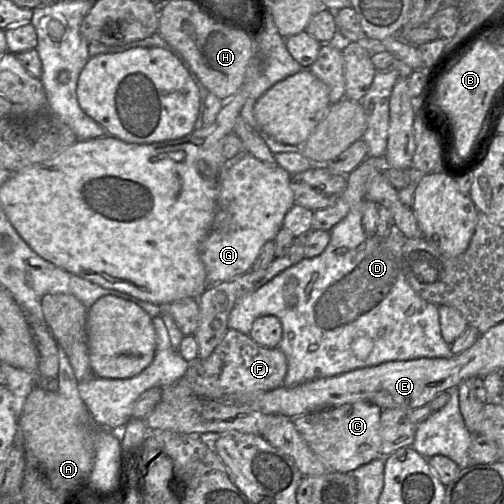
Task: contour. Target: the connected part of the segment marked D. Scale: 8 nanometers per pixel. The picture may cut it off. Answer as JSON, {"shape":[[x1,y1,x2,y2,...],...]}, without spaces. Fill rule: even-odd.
{"shape":[[363,202,358,203,351,208,346,217,330,230,331,239,320,255,313,258,303,258,298,263,283,270,257,290,240,298,229,314,228,328,235,329,246,335,249,335,254,320,260,316,274,315,280,320,282,324,282,339,278,347,285,354,288,362,287,374,282,384,284,387,294,387,315,379,333,377,351,370,376,366,388,361,404,361,417,358,450,358,453,356,450,349,451,346,445,342,441,334,439,305,423,300,413,290,406,279,403,268,403,246,407,238,401,233,396,225,392,227,390,234,386,237,380,237,376,234,368,235,363,228,362,217],[291,278,294,278,297,281,295,291,297,304,294,307,287,306,283,296,283,287]]}

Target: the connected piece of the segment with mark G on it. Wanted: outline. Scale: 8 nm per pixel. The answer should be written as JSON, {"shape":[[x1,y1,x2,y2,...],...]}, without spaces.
{"shape":[[244,153,230,161,217,201,212,227,199,249,208,286,248,272,263,245,275,240,284,217,294,205,291,175,278,165,269,165]]}

